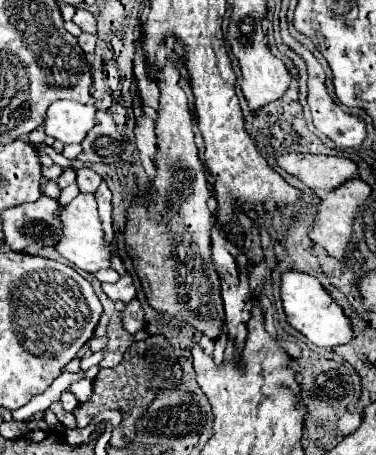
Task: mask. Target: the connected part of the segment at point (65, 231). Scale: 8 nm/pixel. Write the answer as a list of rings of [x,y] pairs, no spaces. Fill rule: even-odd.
[[[78,194],[70,204],[60,206],[56,216],[62,224],[62,236],[54,244],[54,248],[60,256],[64,256],[68,262],[86,272],[98,272],[102,268],[110,268],[110,248],[104,244],[104,232],[94,194]]]

